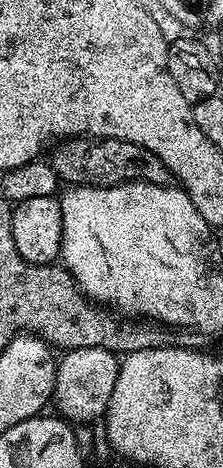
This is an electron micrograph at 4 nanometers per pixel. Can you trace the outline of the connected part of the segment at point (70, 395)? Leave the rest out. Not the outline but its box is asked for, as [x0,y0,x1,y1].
[53,348,120,424]

